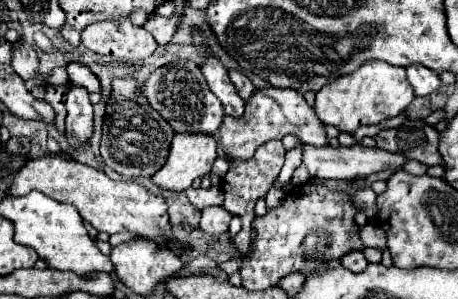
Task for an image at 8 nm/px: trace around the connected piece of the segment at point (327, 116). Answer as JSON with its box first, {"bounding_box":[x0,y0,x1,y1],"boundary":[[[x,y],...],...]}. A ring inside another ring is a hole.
{"bounding_box":[315,60,415,132],"boundary":[[[367,60],[355,72],[337,78],[315,94],[315,112],[323,124],[331,124],[341,132],[355,132],[363,124],[377,124],[385,118],[399,116],[415,98],[405,78],[405,68],[391,66],[383,60]]]}

